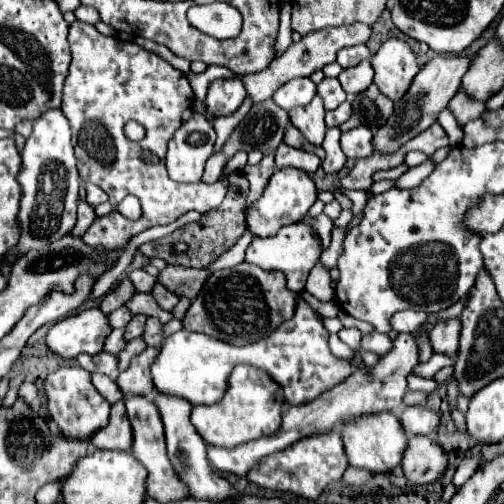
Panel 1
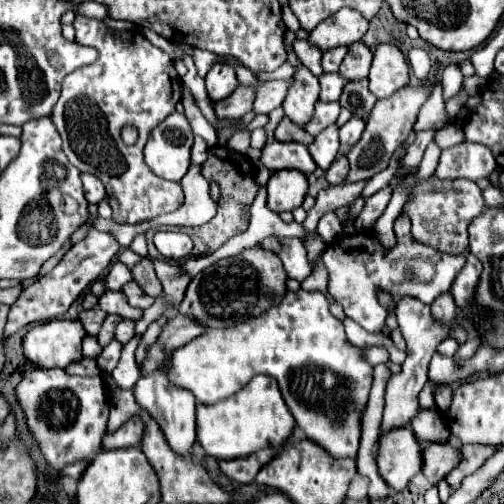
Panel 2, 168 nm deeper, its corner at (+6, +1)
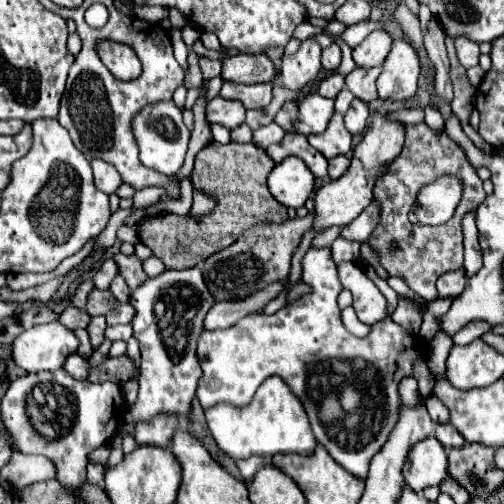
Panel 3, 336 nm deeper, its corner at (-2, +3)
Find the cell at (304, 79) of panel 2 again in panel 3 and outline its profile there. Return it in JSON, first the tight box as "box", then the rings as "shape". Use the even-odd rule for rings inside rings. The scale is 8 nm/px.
{"box":[282,38,320,90],"shape":[[[306,38],[300,42],[300,48],[282,58],[282,84],[290,90],[302,88],[304,84],[308,84],[320,70],[320,44],[314,38]]]}

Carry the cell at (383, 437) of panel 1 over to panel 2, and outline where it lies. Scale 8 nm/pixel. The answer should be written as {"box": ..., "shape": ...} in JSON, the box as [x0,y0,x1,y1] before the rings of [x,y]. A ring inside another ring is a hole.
{"box":[376,426,420,492],"shape":[[[408,426],[384,430],[376,442],[376,464],[380,476],[396,492],[404,490],[414,474],[420,472],[420,446]]]}

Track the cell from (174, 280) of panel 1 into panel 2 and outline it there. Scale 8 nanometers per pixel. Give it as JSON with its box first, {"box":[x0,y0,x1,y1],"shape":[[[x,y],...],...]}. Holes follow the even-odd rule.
{"box":[132,258,162,298],"shape":[[[142,258],[134,268],[132,268],[132,274],[134,274],[134,280],[144,288],[144,292],[152,298],[160,296],[162,294],[162,284],[156,276],[156,270],[154,270],[154,264],[150,258]]]}

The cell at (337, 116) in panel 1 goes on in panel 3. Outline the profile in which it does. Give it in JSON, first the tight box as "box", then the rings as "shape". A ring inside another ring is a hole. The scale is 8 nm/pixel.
{"box":[294,94,334,134],"shape":[[[306,94],[298,104],[298,120],[294,122],[296,132],[300,134],[320,134],[328,126],[328,120],[334,112],[334,100],[320,94]]]}

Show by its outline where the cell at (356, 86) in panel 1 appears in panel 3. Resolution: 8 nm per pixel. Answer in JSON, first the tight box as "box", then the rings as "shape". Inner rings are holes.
{"box":[352,30,392,68],"shape":[[[376,30],[352,50],[352,58],[356,66],[362,66],[362,68],[382,66],[386,56],[390,54],[390,48],[392,48],[392,36],[388,36],[388,32],[384,30]]]}

